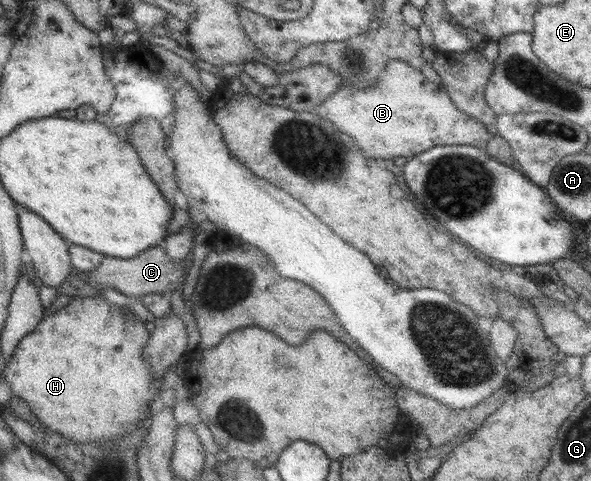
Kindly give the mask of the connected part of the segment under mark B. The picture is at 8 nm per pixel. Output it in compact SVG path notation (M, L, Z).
M390 59L384 66L384 71L378 77L378 81L372 86L366 89L340 86L313 111L318 113L320 118L330 121L334 130L350 136L362 154L366 158L373 159L390 159L395 156L404 156L409 159L415 154L420 154L438 145L468 145L485 148L491 136L481 122L454 107L441 85L429 82L418 70L396 59Z

